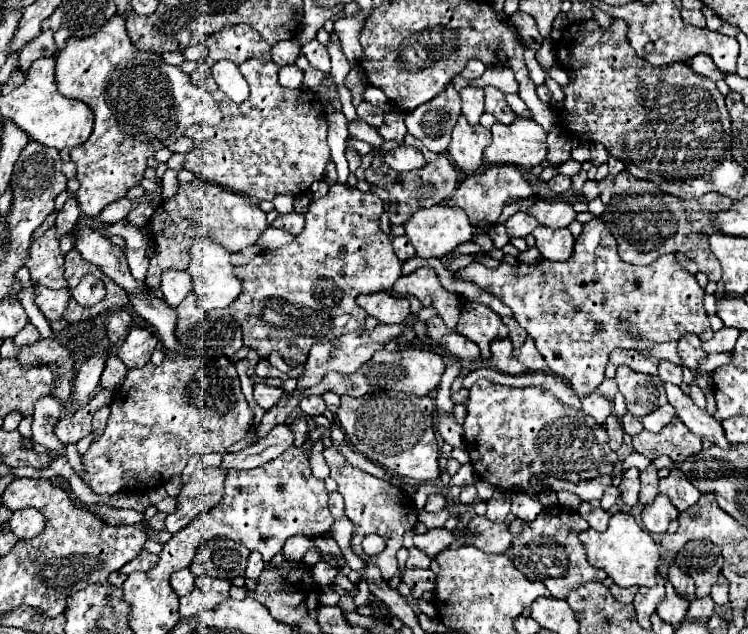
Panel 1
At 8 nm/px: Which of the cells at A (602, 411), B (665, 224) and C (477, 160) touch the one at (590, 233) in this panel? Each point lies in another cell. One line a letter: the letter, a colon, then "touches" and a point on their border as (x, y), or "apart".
A: touches (588, 393)
B: touches (619, 254)
C: apart

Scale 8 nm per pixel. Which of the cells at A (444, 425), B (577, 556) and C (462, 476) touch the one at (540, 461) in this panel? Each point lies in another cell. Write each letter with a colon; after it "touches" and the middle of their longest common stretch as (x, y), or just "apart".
A: touches (463, 434)
B: apart
C: touches (472, 470)

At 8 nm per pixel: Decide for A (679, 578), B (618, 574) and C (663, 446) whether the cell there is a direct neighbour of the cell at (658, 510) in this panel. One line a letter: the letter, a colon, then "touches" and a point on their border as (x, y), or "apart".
A: apart
B: touches (647, 531)
C: apart

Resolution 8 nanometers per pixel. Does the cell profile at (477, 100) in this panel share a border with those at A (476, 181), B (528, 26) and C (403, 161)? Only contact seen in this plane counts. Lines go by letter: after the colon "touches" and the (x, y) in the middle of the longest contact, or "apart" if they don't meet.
A: apart
B: apart
C: apart

